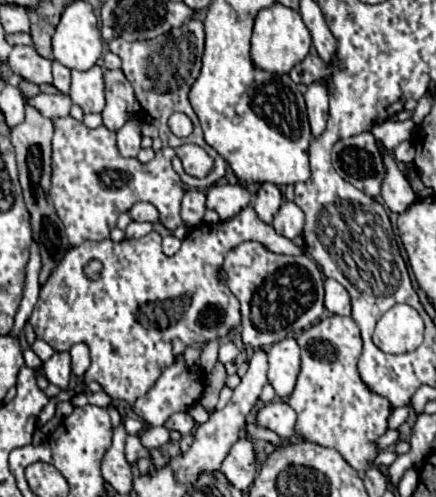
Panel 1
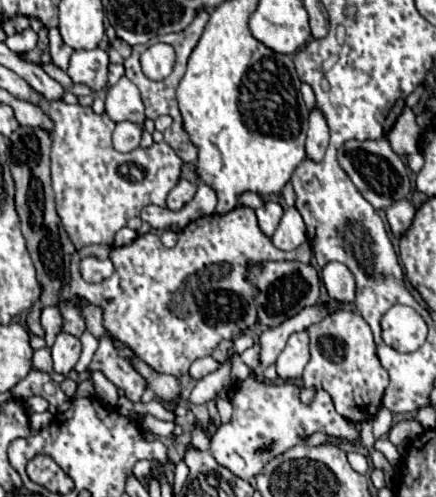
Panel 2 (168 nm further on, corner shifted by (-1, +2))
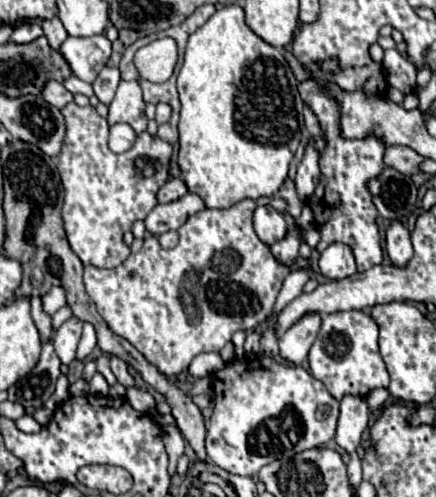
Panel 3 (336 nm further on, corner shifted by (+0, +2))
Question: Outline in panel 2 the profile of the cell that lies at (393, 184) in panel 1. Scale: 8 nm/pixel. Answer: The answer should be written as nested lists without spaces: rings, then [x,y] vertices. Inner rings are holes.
[[[403,199],[403,201],[395,201],[395,205],[387,207],[387,221],[393,229],[393,233],[401,235],[409,223],[413,221],[413,215],[415,215],[415,207],[409,199]]]

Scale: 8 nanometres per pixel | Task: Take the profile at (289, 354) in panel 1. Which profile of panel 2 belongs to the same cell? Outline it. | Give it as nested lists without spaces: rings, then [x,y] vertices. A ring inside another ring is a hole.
[[[307,331],[293,333],[287,341],[287,347],[277,357],[277,373],[285,381],[295,381],[301,377],[305,365],[309,361],[309,337]]]

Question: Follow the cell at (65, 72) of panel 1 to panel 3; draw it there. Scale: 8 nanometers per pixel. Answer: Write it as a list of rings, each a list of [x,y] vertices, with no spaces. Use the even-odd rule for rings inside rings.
[[[52,17],[52,19],[46,19],[42,23],[42,29],[44,29],[44,35],[48,37],[48,43],[54,47],[54,49],[60,49],[62,41],[68,37],[62,21],[58,17]]]

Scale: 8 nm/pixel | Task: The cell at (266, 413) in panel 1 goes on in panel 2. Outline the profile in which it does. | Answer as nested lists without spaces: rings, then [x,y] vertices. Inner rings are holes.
[[[247,377],[235,385],[231,423],[219,425],[211,435],[211,453],[217,463],[227,467],[233,475],[245,481],[253,481],[267,461],[291,449],[293,445],[303,443],[311,433],[317,431],[347,441],[359,439],[357,427],[335,411],[333,401],[325,391],[317,391],[313,403],[305,405],[299,401],[299,387],[293,383],[275,385]]]

